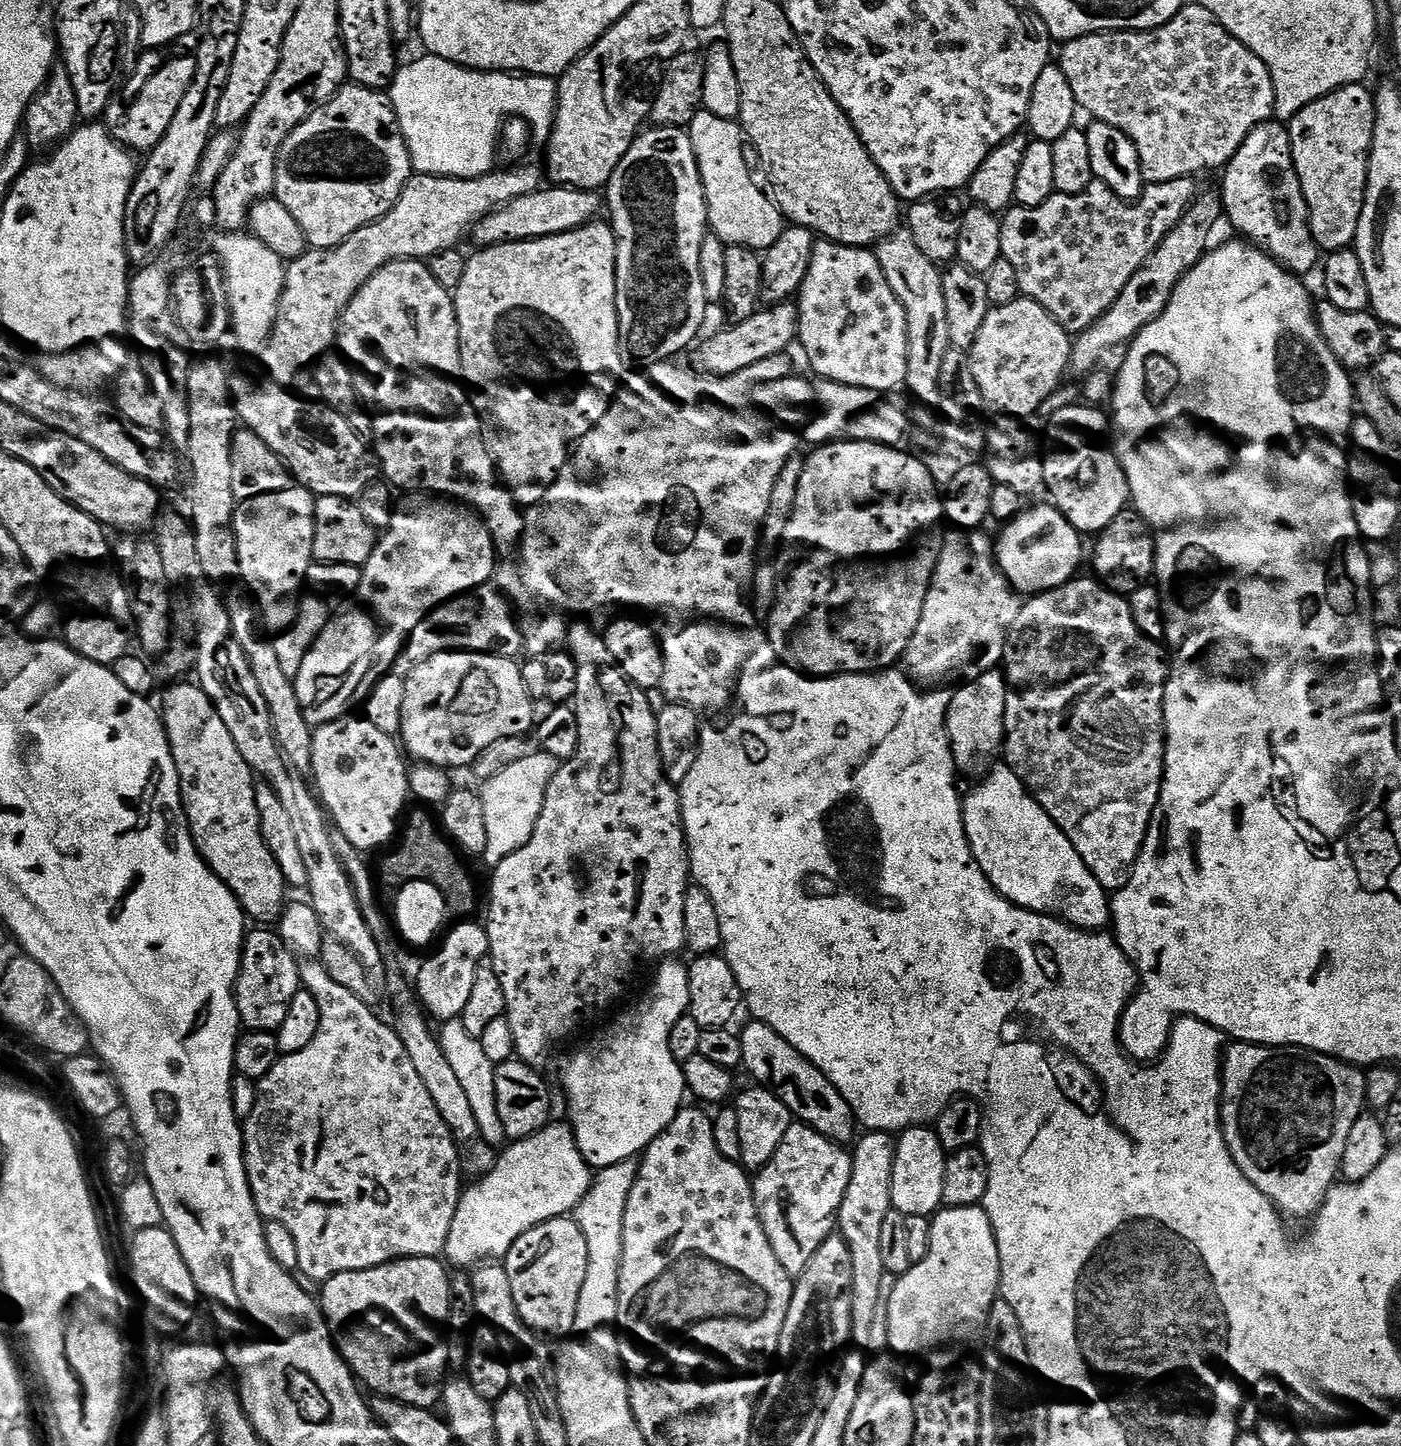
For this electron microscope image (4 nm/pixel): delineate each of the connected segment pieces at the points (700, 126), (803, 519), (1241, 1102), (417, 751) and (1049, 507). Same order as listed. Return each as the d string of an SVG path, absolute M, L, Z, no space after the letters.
M706 111L696 113L692 123L687 129L690 142L694 146L694 154L698 162L698 170L704 187L704 197L708 203L708 228L711 235L717 236L725 245L737 244L747 248L766 250L778 242L778 238L784 233L786 221L776 207L776 201L767 191L764 192L752 181L752 172L748 169L748 160L744 157L744 144L746 148L746 137L744 129L736 120L718 118L718 114L710 114Z
M838 440L831 444L821 444L811 449L812 453L807 453L804 465L802 466L802 478L798 478L798 494L794 498L794 512L792 517L788 519L786 526L786 534L784 535L784 543L779 549L778 586L776 587L776 605L774 610L766 618L766 631L768 641L774 646L776 656L780 659L780 663L789 664L797 672L802 672L806 676L858 676L869 672L883 672L889 668L895 668L900 660L906 654L906 650L910 646L910 638L914 638L914 630L918 630L918 622L922 622L922 606L926 606L926 594L930 590L930 582L932 581L932 572L936 568L936 561L940 558L940 546L942 543L942 531L940 532L940 524L944 520L944 505L942 503L942 492L931 476L927 466L924 465L923 459L919 455L911 456L908 452L900 452L899 447L889 446L886 444L875 444L874 442L866 442L865 440Z
M1239 1042L1227 1045L1220 1081L1220 1127L1224 1130L1226 1146L1238 1170L1242 1170L1285 1217L1311 1221L1324 1205L1329 1188L1337 1183L1346 1138L1350 1138L1350 1129L1366 1108L1364 1078L1365 1073L1357 1065L1321 1052Z
M457 650L415 665L404 682L406 699L402 702L399 735L403 751L421 764L464 770L493 742L528 736L534 728L534 702L526 694L521 665L516 663L506 656Z
M1051 503L1025 507L1013 520L1007 521L994 540L996 565L1015 591L1031 598L1068 583L1077 575L1080 563L1085 563L1086 548L1082 533L1070 526L1067 518Z

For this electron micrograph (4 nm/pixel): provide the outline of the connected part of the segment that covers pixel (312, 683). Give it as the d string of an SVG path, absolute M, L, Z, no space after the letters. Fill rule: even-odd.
M412 494L404 501L401 499L396 506L396 513L392 515L392 521L388 529L377 539L374 554L370 554L370 558L362 566L360 574L360 585L356 591L354 600L360 605L357 608L348 608L345 612L338 611L331 617L329 624L317 636L317 640L310 646L308 653L302 661L301 669L294 681L296 693L298 694L298 706L302 710L302 714L306 714L306 722L313 726L321 724L329 724L335 720L343 720L349 715L348 712L352 707L363 705L368 695L374 690L376 683L389 675L393 671L392 663L401 659L404 651L405 643L412 631L418 626L418 622L422 622L424 617L434 608L439 608L441 604L448 603L449 600L456 599L471 593L473 590L480 588L483 584L489 583L493 579L494 573L498 567L498 553L496 547L492 544L492 535L488 533L488 527L484 525L484 521L473 509L459 503L453 502L448 498L441 498L435 494Z

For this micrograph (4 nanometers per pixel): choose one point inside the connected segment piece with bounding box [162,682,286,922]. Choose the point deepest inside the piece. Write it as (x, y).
(219, 791)

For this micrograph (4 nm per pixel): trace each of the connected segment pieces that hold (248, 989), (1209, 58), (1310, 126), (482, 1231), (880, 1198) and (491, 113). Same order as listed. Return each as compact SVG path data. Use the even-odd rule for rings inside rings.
M260 926L257 932L249 931L244 938L244 949L240 955L240 969L236 979L236 1005L240 1023L253 1032L275 1032L282 1026L286 1013L290 1011L290 1002L296 992L301 991L300 964L292 949L284 944L279 931L267 932L267 927Z
M1185 3L1184 8L1178 10L1174 18L1170 18L1170 22L1149 32L1091 32L1082 38L1067 41L1061 48L1064 49L1061 52L1059 49L1058 63L1062 74L1066 74L1070 82L1070 90L1074 90L1077 105L1083 111L1085 108L1092 120L1101 120L1114 126L1114 130L1122 130L1122 134L1126 134L1126 138L1134 142L1138 150L1140 165L1144 171L1145 184L1174 182L1174 178L1186 178L1187 176L1196 178L1199 177L1199 172L1204 172L1207 168L1223 169L1230 162L1230 158L1238 154L1238 146L1242 146L1244 133L1254 130L1254 126L1262 122L1273 119L1276 110L1274 82L1270 78L1270 70L1266 70L1266 62L1262 62L1262 58L1258 58L1258 54L1254 54L1245 44L1238 42L1238 38L1231 36L1203 3Z
M1363 83L1347 84L1306 106L1287 125L1292 139L1292 157L1308 207L1310 230L1325 253L1342 252L1356 243L1358 222L1362 218L1364 191L1368 185L1368 156L1372 153L1372 131L1376 125L1376 102Z
M549 1122L542 1130L524 1140L511 1141L507 1145L509 1148L497 1155L494 1170L461 1191L454 1222L450 1222L450 1238L443 1250L443 1255L448 1256L449 1265L456 1264L452 1266L460 1270L471 1270L485 1262L503 1261L510 1246L514 1246L522 1234L547 1220L575 1213L584 1195L592 1189L594 1172L578 1150L571 1123L556 1123Z
M868 1130L863 1134L864 1137L861 1135L855 1141L856 1149L850 1152L850 1186L846 1186L846 1198L842 1198L838 1217L838 1234L850 1250L852 1267L852 1340L860 1343L860 1346L868 1343L870 1329L874 1327L876 1308L882 1299L880 1290L882 1274L885 1272L882 1266L882 1222L886 1222L886 1214L893 1211L892 1175L896 1153L896 1140L889 1133Z
M420 54L417 60L409 64L401 63L397 67L394 77L395 83L400 83L400 104L398 100L398 115L400 129L406 138L408 153L412 159L413 169L421 176L453 176L454 178L478 178L493 171L498 164L498 145L500 142L500 129L504 127L509 118L519 118L528 123L529 129L537 141L546 142L552 136L556 127L556 85L557 81L551 76L534 76L531 74L513 74L510 72L479 72L476 68L463 68L460 64L450 62L446 58L438 58L427 54Z

